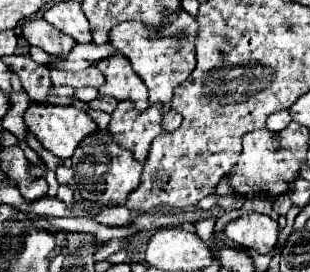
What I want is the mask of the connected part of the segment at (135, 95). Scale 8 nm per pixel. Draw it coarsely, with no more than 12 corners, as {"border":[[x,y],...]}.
{"border":[[122,53],[98,61],[106,77],[98,89],[138,111],[150,105],[148,89]]}

